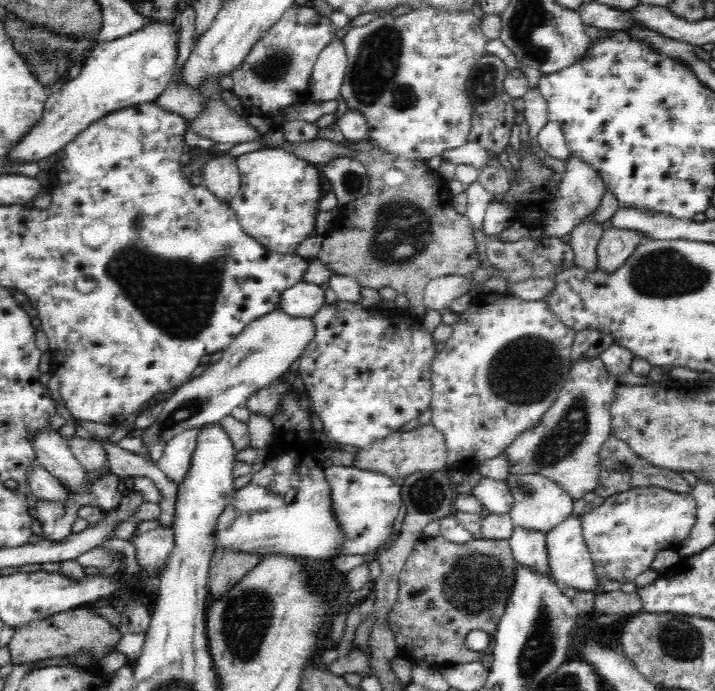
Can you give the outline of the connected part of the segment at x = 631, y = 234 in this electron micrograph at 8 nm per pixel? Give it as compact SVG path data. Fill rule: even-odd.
M613 227L605 230L596 248L598 268L607 270L607 272L614 272L646 240L646 236L638 231Z

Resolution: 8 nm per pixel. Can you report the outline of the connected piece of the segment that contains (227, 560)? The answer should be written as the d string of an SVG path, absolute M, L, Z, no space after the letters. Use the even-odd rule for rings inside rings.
M215 550L210 561L210 580L207 586L212 601L226 595L232 584L236 584L251 571L261 558L255 552L248 554L242 551Z

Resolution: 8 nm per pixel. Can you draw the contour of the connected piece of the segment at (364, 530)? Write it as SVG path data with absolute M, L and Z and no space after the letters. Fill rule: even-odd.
M334 465L323 471L332 492L333 514L345 535L344 544L336 554L368 554L377 550L390 536L394 519L400 512L399 485L392 477L368 469Z

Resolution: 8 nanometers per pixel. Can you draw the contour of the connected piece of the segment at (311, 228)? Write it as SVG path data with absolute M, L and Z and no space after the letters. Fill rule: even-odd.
M262 147L236 157L240 188L229 203L244 233L271 252L297 254L304 240L315 236L319 216L320 175L316 166L282 147Z

